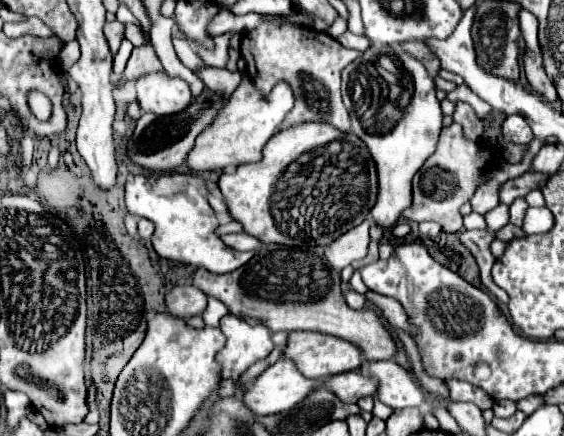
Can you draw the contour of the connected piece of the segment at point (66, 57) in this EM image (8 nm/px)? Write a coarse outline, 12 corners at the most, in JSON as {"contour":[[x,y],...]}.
{"contour":[[67,42],[59,62],[67,68],[79,58],[79,44]]}

